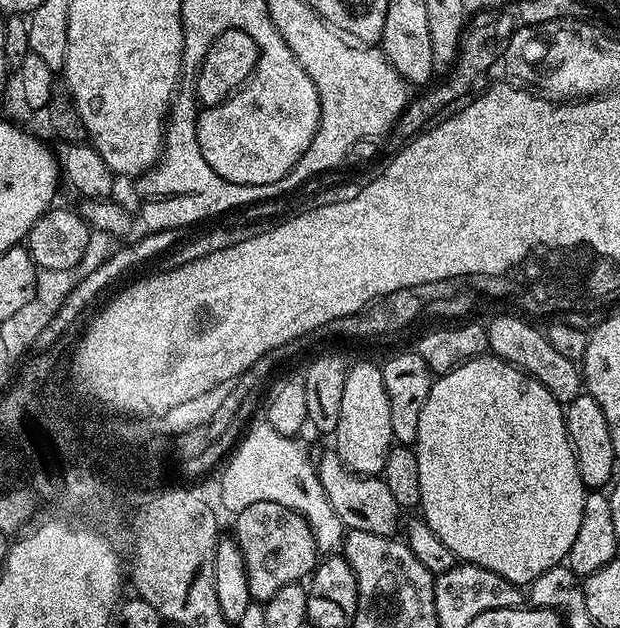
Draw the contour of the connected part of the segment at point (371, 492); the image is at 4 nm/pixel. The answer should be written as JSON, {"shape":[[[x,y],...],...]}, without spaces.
{"shape":[[[336,452],[325,453],[316,462],[317,478],[327,495],[327,503],[331,503],[331,511],[339,515],[346,530],[371,531],[371,535],[393,537],[402,524],[403,510],[395,503],[391,491],[387,491],[387,483],[380,476],[363,477],[360,473],[351,473],[337,458]]]}

